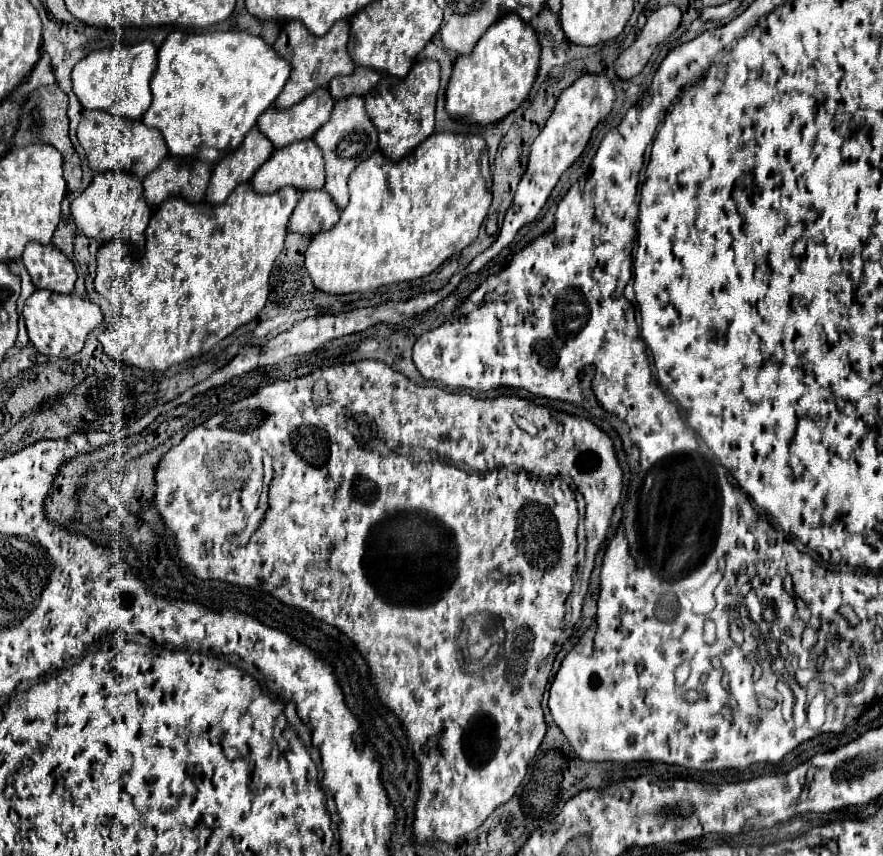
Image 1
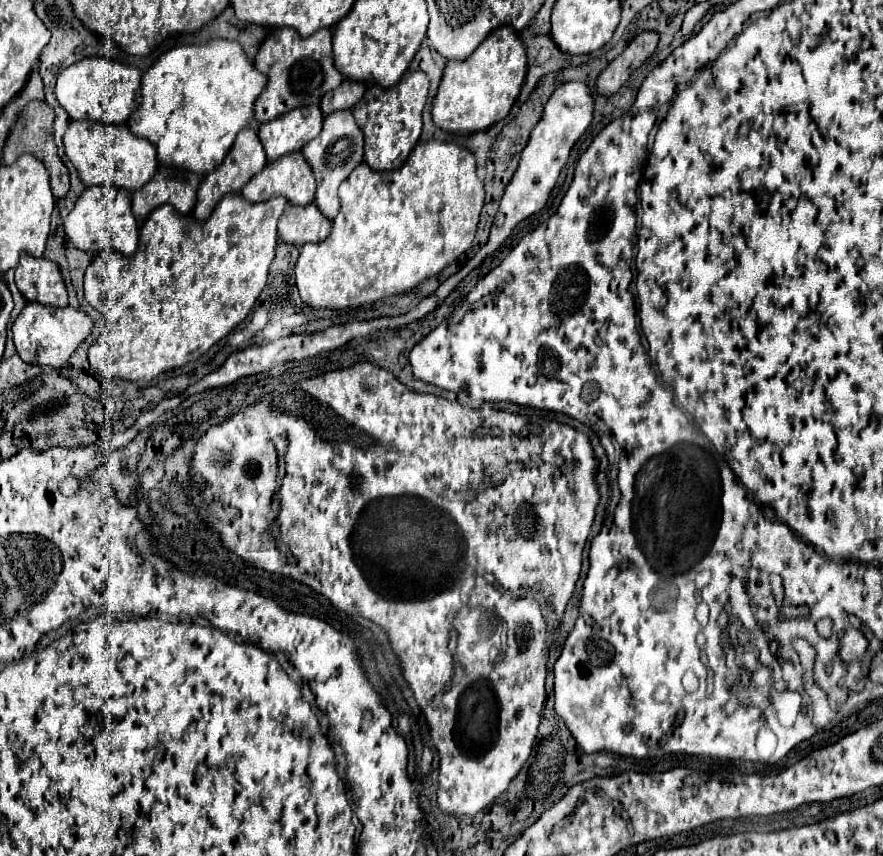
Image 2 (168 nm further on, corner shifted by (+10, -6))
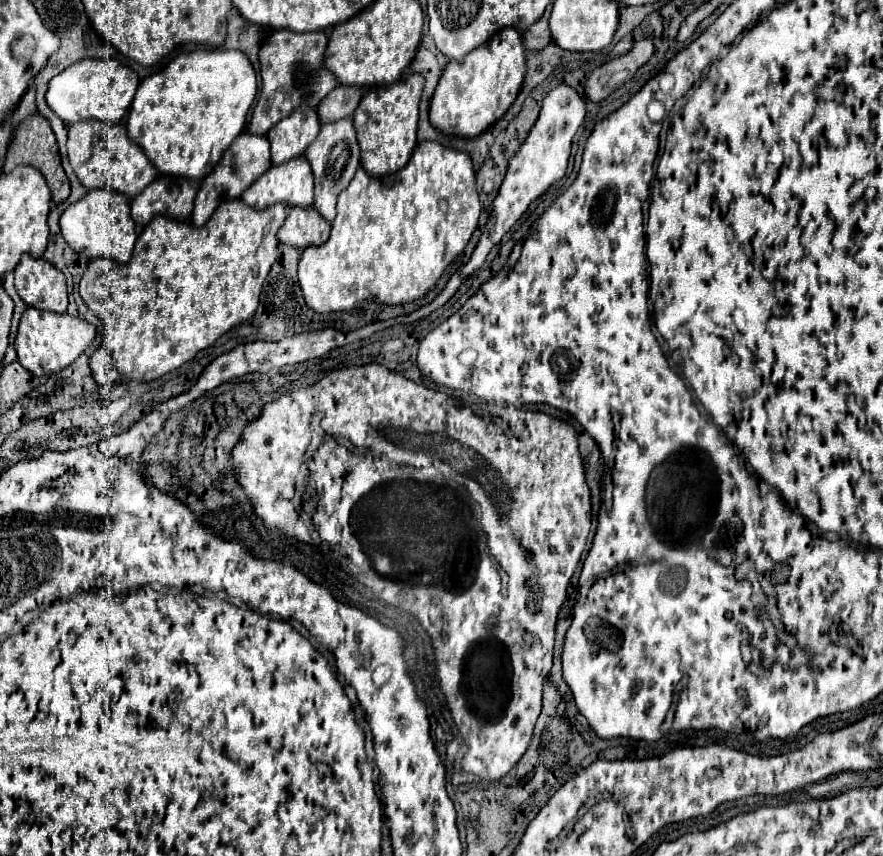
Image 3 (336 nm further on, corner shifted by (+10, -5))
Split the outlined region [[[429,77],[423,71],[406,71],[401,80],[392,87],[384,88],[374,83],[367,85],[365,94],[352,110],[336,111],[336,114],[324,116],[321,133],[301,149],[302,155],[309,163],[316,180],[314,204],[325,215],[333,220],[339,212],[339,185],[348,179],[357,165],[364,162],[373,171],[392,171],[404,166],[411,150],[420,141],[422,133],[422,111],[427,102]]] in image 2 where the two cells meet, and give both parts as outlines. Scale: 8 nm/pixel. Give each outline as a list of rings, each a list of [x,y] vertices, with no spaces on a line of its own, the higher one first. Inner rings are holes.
[[[406,71],[392,87],[384,88],[374,83],[367,85],[352,115],[364,135],[363,162],[373,171],[392,171],[404,166],[411,150],[420,141],[422,111],[427,102],[429,77],[423,71]]]
[[[352,110],[336,111],[336,114],[324,116],[321,133],[305,144],[300,151],[309,163],[316,180],[314,204],[325,215],[333,220],[339,212],[339,185],[348,179],[349,174],[363,162],[364,135],[352,115]]]

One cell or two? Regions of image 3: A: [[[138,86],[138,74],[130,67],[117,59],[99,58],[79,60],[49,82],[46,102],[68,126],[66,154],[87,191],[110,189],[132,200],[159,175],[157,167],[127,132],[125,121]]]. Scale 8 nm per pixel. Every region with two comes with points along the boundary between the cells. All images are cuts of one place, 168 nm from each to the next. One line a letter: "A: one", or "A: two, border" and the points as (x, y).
A: two, border (124, 122), (111, 124), (95, 118), (88, 118), (76, 121), (68, 126)

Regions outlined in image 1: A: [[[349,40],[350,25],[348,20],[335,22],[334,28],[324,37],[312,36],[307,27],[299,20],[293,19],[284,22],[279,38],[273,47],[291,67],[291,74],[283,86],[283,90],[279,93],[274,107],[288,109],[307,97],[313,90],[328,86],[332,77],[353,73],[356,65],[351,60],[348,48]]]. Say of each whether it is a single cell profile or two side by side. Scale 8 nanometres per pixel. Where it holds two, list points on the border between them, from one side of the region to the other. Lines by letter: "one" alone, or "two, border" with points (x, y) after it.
A: one

